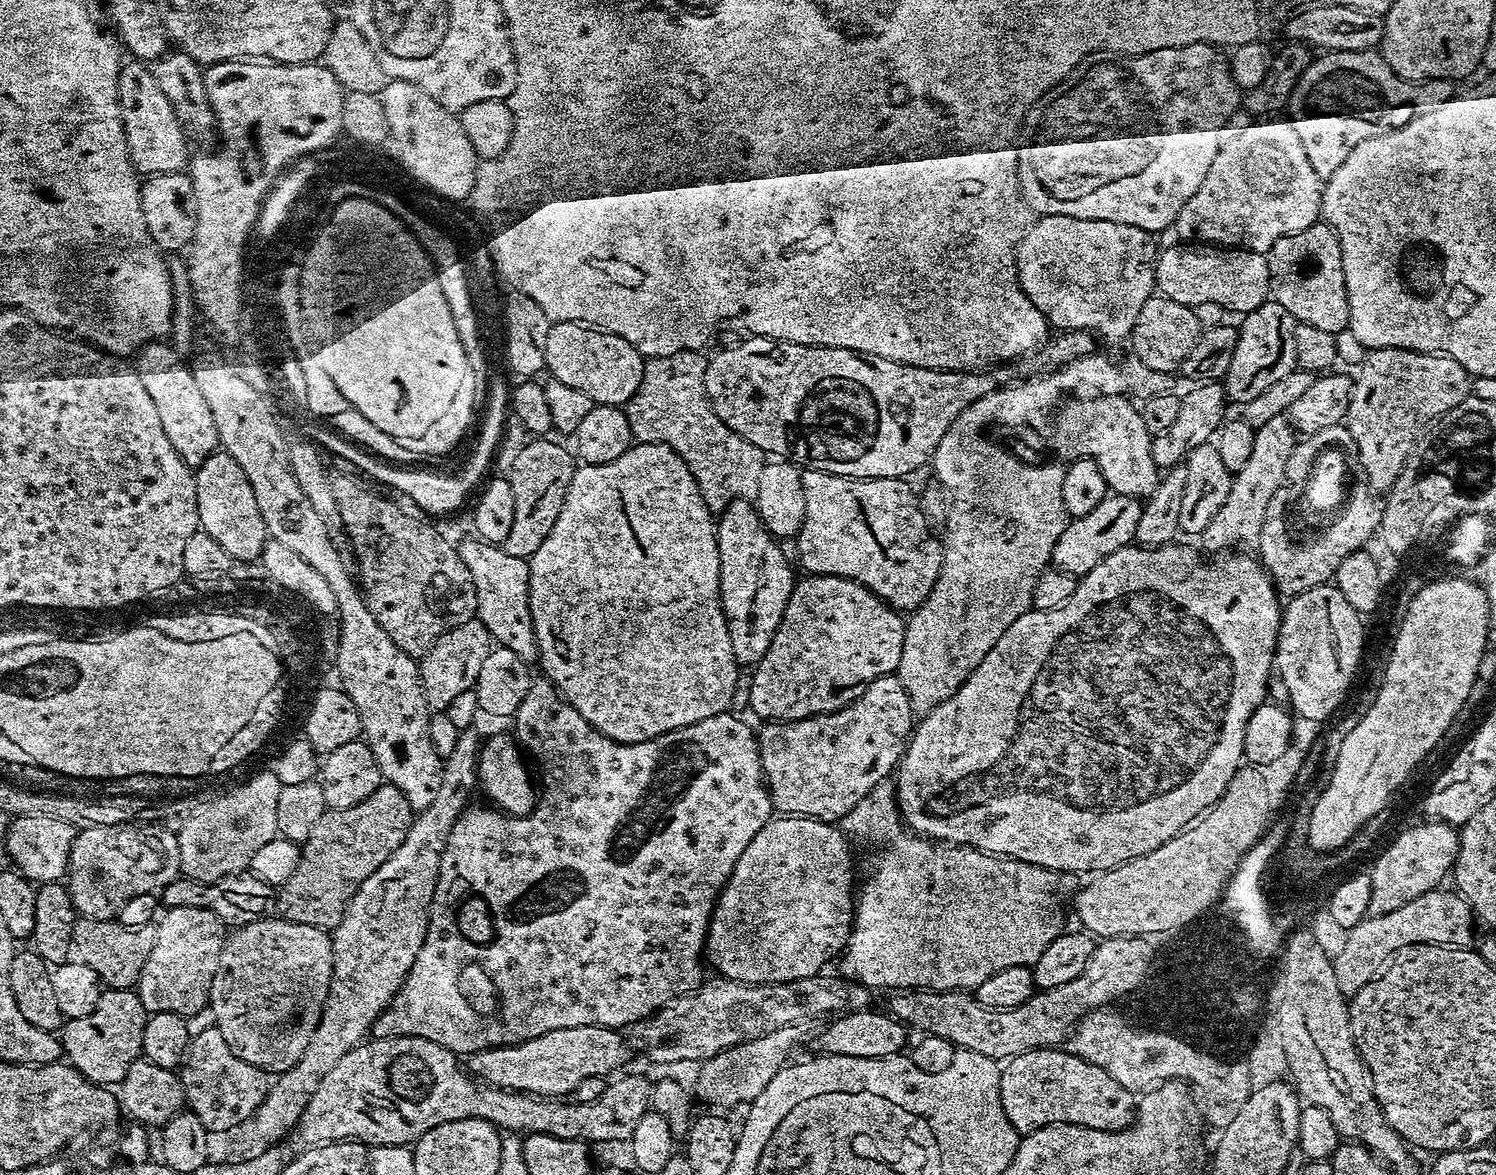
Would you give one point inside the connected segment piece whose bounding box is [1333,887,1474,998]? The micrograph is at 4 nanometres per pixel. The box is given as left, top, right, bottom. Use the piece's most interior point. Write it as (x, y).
(1438, 917)

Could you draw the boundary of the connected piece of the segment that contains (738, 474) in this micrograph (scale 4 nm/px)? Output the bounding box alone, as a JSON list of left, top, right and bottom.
[626,363,766,514]

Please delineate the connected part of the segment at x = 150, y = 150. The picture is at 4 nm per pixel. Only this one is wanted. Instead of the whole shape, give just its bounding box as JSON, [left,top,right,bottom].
[116,63,185,178]

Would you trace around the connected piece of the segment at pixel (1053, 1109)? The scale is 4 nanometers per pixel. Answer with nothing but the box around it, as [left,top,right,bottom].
[1000,1047,1137,1134]

